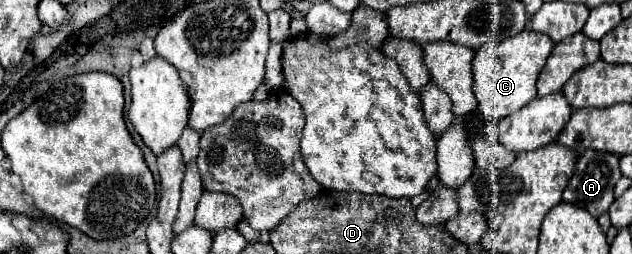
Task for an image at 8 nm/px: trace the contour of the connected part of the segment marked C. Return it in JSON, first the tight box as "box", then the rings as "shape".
{"box":[473,30,553,122],"shape":[[[523,30],[513,38],[499,42],[497,46],[483,44],[473,58],[473,90],[477,98],[477,110],[486,121],[499,122],[515,110],[529,104],[537,92],[535,82],[543,70],[553,42],[545,34]]]}

